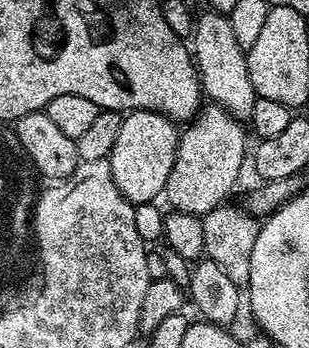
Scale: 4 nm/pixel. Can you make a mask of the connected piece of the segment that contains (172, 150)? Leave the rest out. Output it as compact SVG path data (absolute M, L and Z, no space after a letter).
M132 110L124 115L121 134L117 134L109 159L113 182L117 182L117 190L121 190L128 202L133 205L150 204L164 195L173 162L177 158L180 135L176 121L160 112Z

